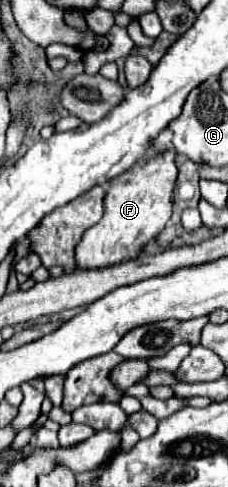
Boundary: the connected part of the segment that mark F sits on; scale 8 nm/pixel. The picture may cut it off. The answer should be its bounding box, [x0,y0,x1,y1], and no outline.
[76,149,178,269]

